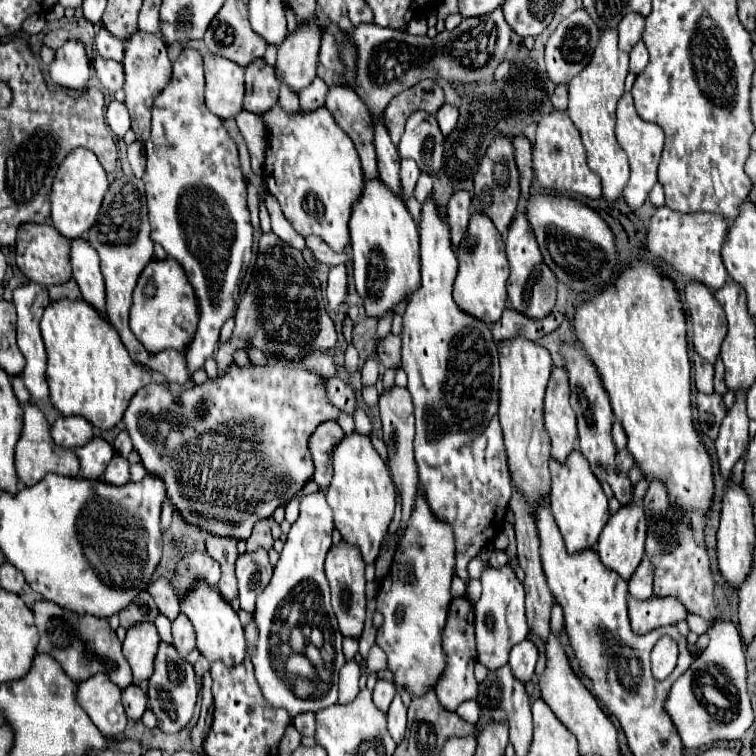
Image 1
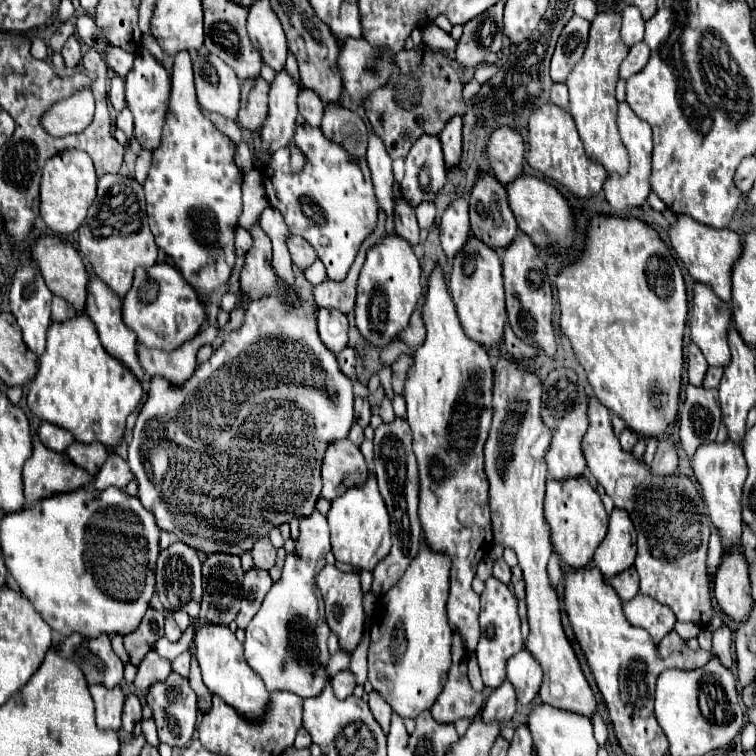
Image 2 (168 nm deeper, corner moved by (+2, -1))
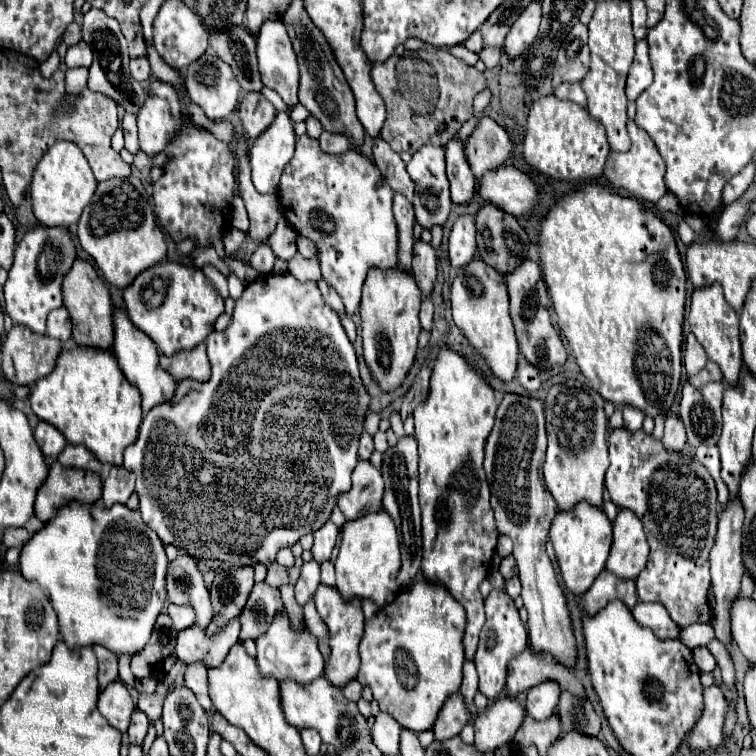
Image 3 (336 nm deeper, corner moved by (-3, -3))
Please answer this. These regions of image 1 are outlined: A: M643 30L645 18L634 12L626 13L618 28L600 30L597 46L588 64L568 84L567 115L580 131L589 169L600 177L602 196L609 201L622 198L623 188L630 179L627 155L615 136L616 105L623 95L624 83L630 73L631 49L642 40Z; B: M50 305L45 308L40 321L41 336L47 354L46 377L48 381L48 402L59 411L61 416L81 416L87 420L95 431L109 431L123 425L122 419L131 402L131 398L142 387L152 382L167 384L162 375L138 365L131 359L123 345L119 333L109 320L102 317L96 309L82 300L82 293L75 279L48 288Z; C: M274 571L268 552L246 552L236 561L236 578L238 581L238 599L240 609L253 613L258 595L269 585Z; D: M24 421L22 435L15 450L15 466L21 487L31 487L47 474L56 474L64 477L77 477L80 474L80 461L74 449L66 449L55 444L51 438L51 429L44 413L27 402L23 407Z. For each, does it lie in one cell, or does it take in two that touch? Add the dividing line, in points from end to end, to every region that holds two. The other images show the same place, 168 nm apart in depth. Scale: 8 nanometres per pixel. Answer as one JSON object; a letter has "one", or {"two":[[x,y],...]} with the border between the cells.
{"A":{"two":[[618,28],[617,45],[629,54]]},"B":{"two":[[81,300],[62,299],[51,302]]},"C":"one","D":"one"}

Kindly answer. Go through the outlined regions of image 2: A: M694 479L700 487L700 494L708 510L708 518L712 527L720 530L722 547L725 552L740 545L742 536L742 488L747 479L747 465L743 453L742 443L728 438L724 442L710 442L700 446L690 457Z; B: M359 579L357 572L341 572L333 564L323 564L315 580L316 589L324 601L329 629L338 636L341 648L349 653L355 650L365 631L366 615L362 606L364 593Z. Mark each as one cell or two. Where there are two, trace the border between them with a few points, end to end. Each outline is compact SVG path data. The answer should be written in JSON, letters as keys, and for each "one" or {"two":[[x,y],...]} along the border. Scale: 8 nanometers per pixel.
{"A":"one","B":"one"}

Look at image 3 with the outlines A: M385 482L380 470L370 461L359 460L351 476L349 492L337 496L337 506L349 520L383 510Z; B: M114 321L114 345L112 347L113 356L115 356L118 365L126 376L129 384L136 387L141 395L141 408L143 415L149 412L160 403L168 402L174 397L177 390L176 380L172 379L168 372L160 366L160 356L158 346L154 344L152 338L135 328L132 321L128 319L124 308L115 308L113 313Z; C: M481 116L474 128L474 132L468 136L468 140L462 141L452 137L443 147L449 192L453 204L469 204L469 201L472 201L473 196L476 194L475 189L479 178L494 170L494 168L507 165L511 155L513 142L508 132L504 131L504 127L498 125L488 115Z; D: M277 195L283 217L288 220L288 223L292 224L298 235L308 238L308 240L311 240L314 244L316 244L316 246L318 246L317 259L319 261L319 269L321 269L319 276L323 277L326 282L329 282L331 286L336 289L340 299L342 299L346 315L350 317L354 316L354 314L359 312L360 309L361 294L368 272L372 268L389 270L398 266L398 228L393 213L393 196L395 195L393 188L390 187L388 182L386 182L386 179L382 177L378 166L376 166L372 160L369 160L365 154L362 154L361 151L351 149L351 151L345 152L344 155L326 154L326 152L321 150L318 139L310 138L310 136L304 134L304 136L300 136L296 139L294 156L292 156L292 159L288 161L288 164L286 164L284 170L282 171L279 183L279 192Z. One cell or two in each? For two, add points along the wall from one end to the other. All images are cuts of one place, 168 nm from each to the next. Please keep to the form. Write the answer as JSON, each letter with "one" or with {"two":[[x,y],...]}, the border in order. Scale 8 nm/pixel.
{"A":"one","B":"one","C":{"two":[[464,141],[463,153],[471,172],[478,179]]},"D":"one"}

